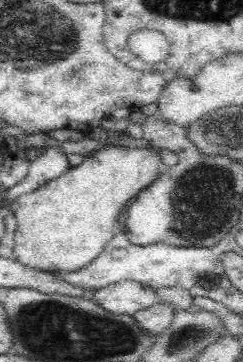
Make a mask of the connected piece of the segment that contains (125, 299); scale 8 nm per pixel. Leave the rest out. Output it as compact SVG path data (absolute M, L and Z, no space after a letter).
M123 280L91 292L92 299L113 314L131 315L157 303L156 291L139 282Z

